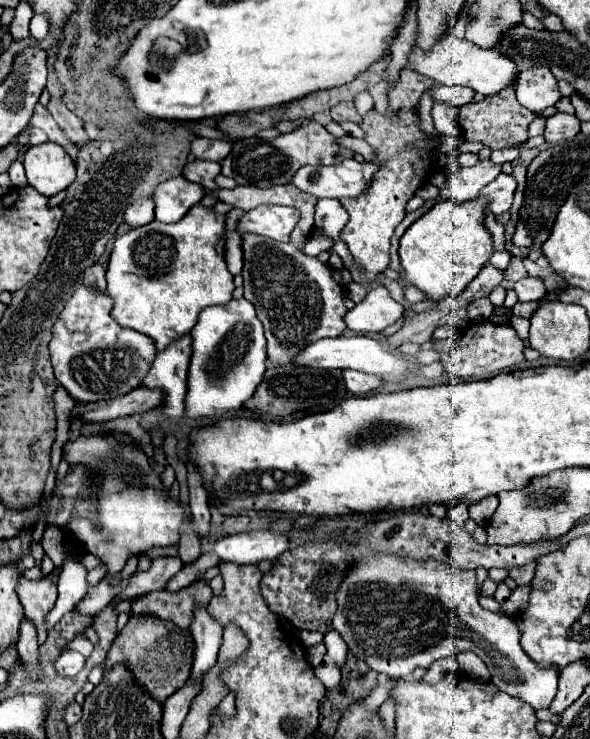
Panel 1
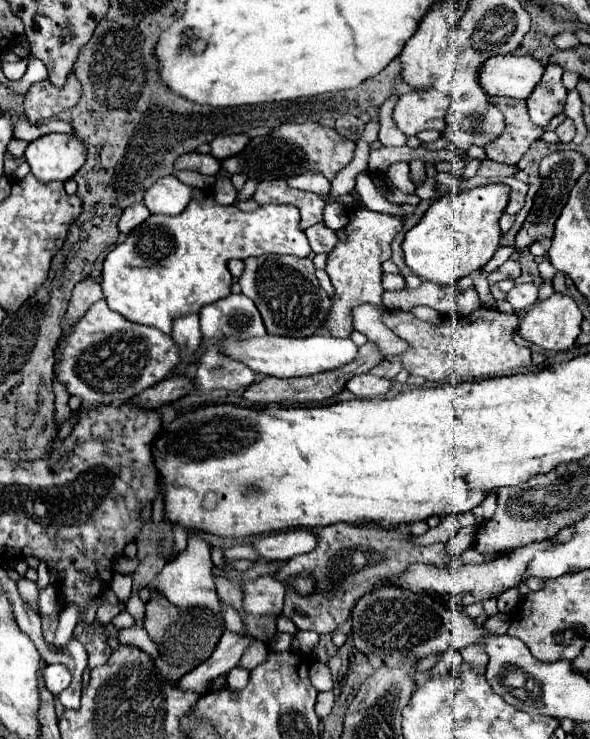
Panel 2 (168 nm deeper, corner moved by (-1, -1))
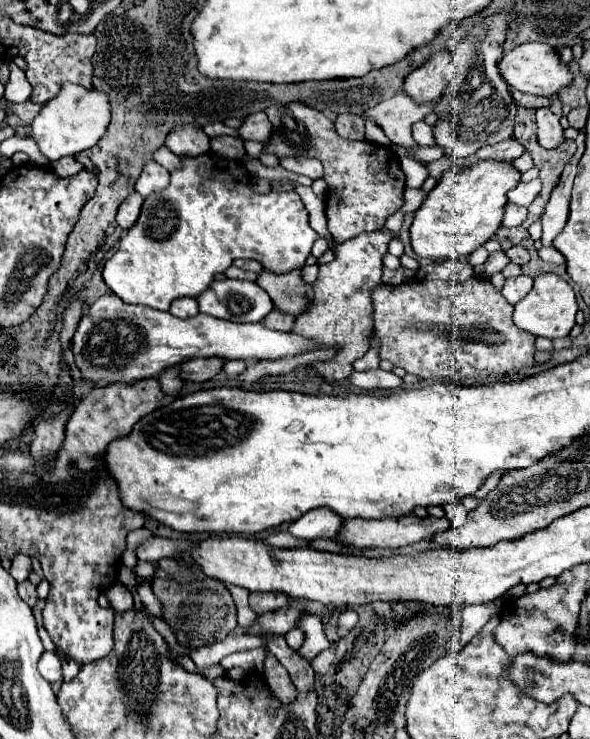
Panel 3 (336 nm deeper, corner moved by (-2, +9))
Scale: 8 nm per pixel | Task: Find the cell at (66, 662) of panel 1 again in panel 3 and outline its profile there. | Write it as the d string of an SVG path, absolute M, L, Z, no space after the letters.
M45 652L39 660L39 672L47 682L59 682L63 680L61 676L61 660L57 658L55 652Z

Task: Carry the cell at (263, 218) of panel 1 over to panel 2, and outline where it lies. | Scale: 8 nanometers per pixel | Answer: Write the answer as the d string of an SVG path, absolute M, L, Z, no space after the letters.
M196 190L186 210L178 216L152 214L138 228L134 228L122 244L116 244L108 252L102 270L102 290L108 308L122 314L126 320L154 326L164 334L172 332L174 320L186 314L198 314L210 302L218 302L230 294L232 276L228 272L228 260L236 254L292 254L308 258L312 252L306 234L298 228L300 212L296 206L270 204L256 208L254 212L242 212L236 206L220 206L214 202L210 190Z

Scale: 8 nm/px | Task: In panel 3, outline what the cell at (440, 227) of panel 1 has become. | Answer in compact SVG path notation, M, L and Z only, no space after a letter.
M477 160L469 166L451 166L415 212L411 224L411 246L415 254L435 262L469 256L475 248L495 236L503 220L507 192L519 182L521 172L517 172L511 162Z

